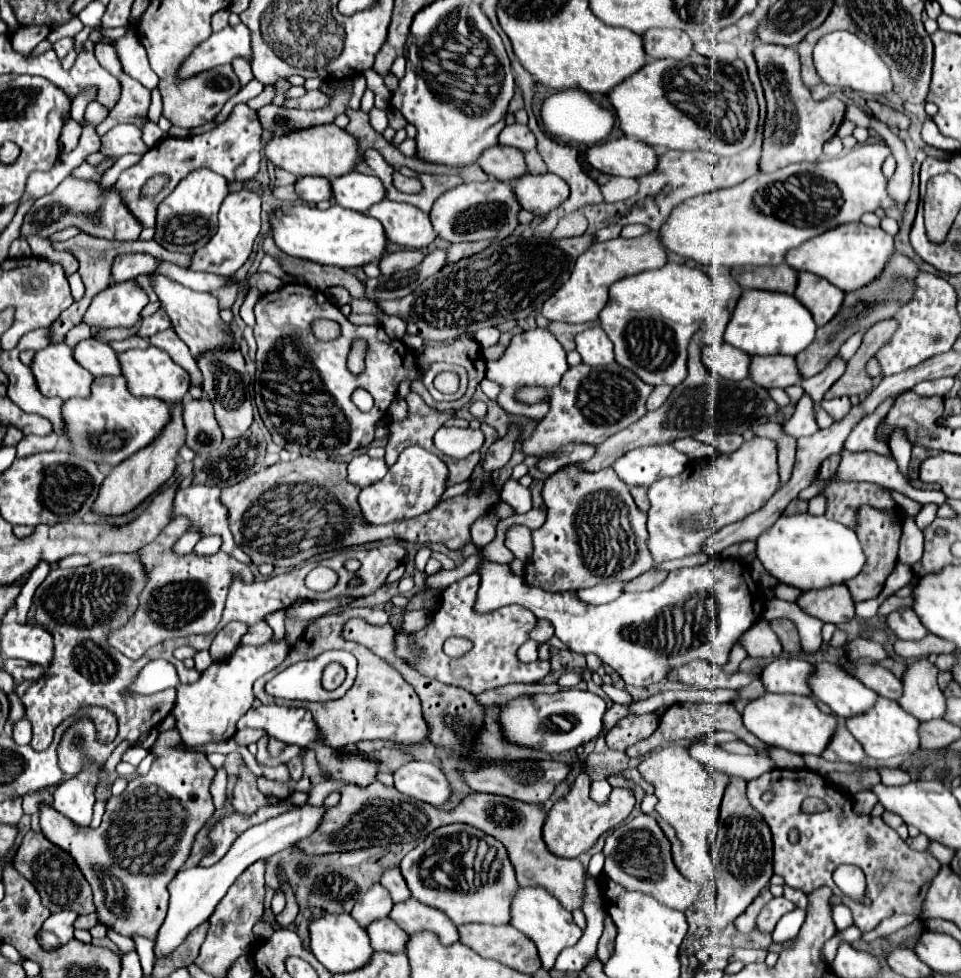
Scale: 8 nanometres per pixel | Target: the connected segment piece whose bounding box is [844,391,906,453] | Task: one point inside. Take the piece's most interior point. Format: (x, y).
(862, 437)

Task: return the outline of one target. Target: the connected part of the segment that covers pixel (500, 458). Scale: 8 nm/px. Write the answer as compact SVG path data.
M512 427L510 433L504 439L498 439L496 443L492 443L488 447L488 451L486 451L486 457L482 459L482 469L484 471L498 471L498 469L502 469L508 463L510 455L512 455L516 437L518 437L518 429Z

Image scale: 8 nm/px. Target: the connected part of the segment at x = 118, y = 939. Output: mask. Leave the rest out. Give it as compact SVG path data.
M107 928L107 936L118 946L122 953L128 953L135 950L135 943L131 938L123 937L110 928Z

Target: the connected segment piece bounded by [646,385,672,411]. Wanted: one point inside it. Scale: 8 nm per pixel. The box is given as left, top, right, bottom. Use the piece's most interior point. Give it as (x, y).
(660, 394)

